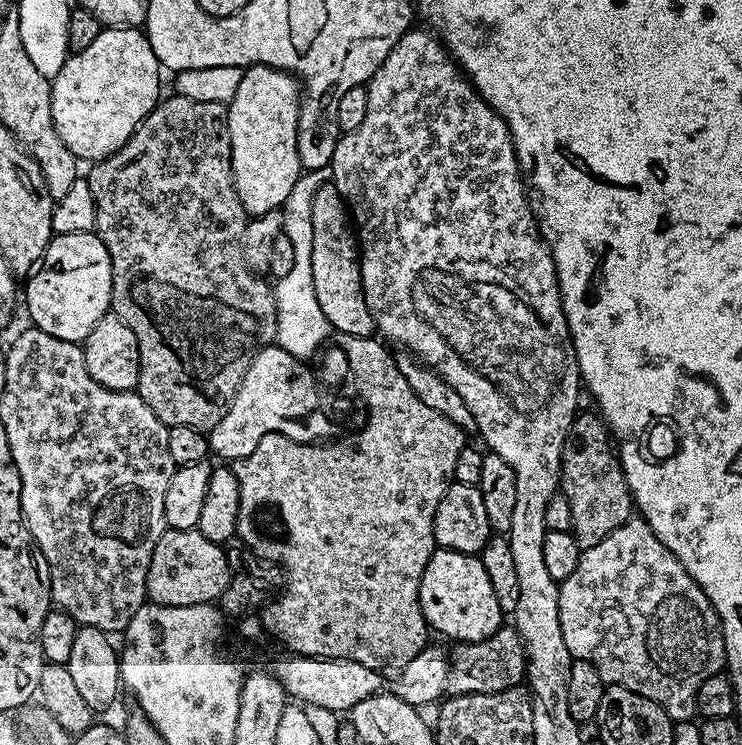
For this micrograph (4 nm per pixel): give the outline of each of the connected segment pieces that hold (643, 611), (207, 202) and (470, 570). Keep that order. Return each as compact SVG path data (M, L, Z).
M633 518L622 526L618 526L618 530L606 534L606 538L602 538L602 542L598 542L598 546L583 549L578 566L574 566L574 574L570 574L570 578L559 581L559 586L558 622L562 626L562 639L566 641L566 650L570 650L573 660L590 662L594 666L594 670L598 670L605 685L617 684L626 690L634 690L634 694L642 694L642 698L650 698L650 702L654 702L658 706L662 706L662 710L666 710L666 714L673 722L688 722L697 715L698 686L702 686L702 682L706 682L706 678L724 672L726 668L722 626L714 606L708 601L706 594L698 586L698 582L694 582L694 578L690 578L690 574L682 566L682 562L678 562L678 558L674 554L670 554L670 550L666 550L666 546L662 546L662 542L658 542L654 530L650 530L648 523L642 518Z
M175 94L161 99L155 110L136 127L134 134L117 152L104 160L95 161L86 172L90 190L96 203L95 233L106 246L112 263L112 302L111 311L130 330L134 330L134 338L138 338L138 354L140 355L140 377L135 391L140 393L142 402L154 410L154 414L169 428L174 426L190 426L205 434L211 432L232 405L236 391L240 389L246 370L254 362L261 348L271 345L276 339L276 293L271 283L264 281L263 275L248 269L242 254L242 234L249 222L249 214L242 206L232 181L232 147L230 146L230 130L228 129L228 105L218 102L194 102L194 98L182 98Z
M433 551L422 574L420 609L433 633L441 632L452 642L461 644L490 638L506 620L506 613L498 606L498 598L494 598L490 578L486 578L486 566L482 566L479 555L466 552Z

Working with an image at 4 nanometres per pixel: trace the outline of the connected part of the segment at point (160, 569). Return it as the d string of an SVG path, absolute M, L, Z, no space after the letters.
M168 528L162 534L162 538L158 538L158 546L154 546L154 554L150 558L144 586L147 599L162 606L194 606L219 601L220 595L227 590L230 579L230 556L224 551L221 545L210 542L208 538L202 538L202 534L195 528L190 530Z

